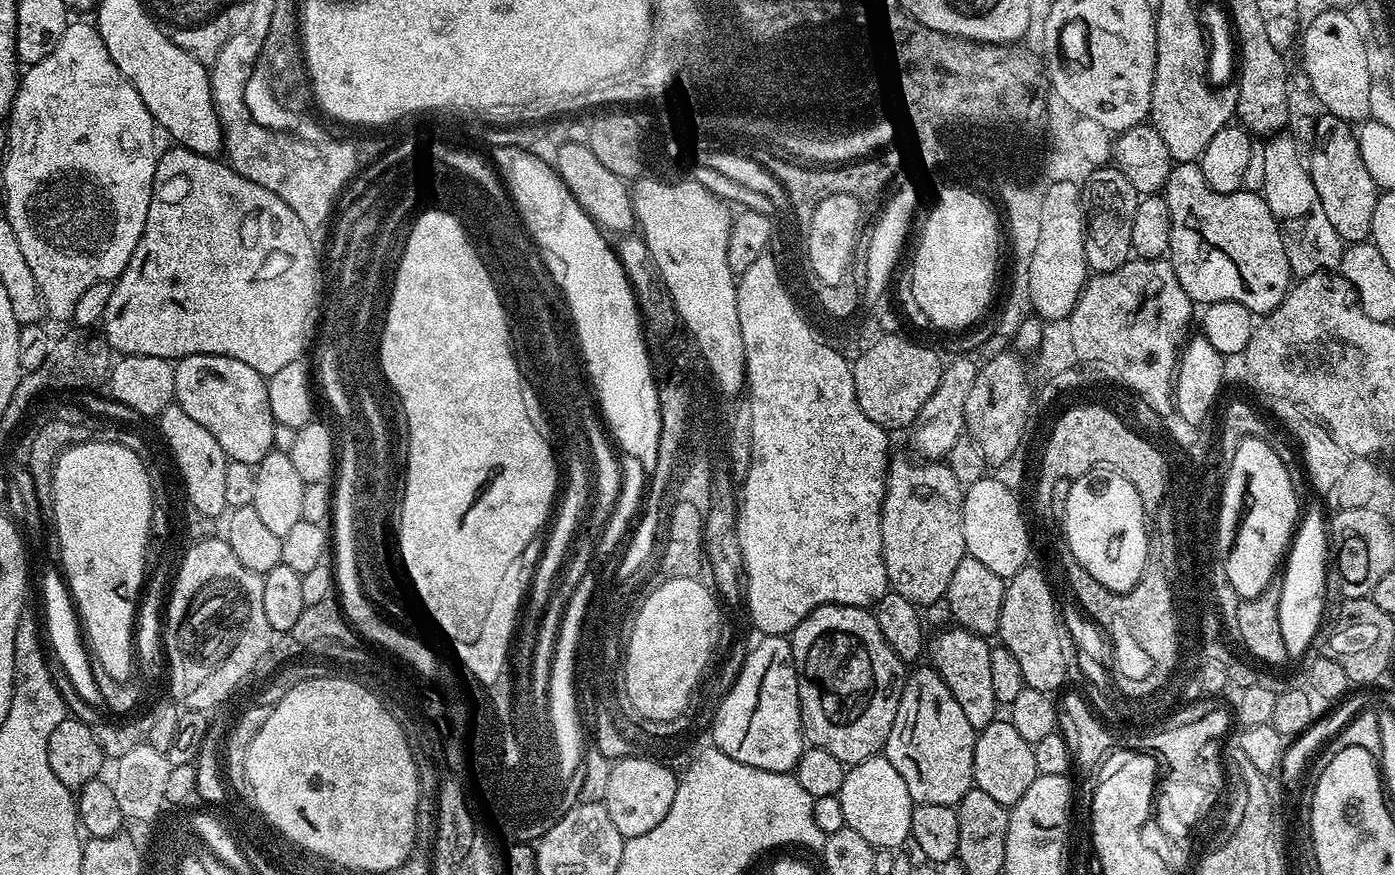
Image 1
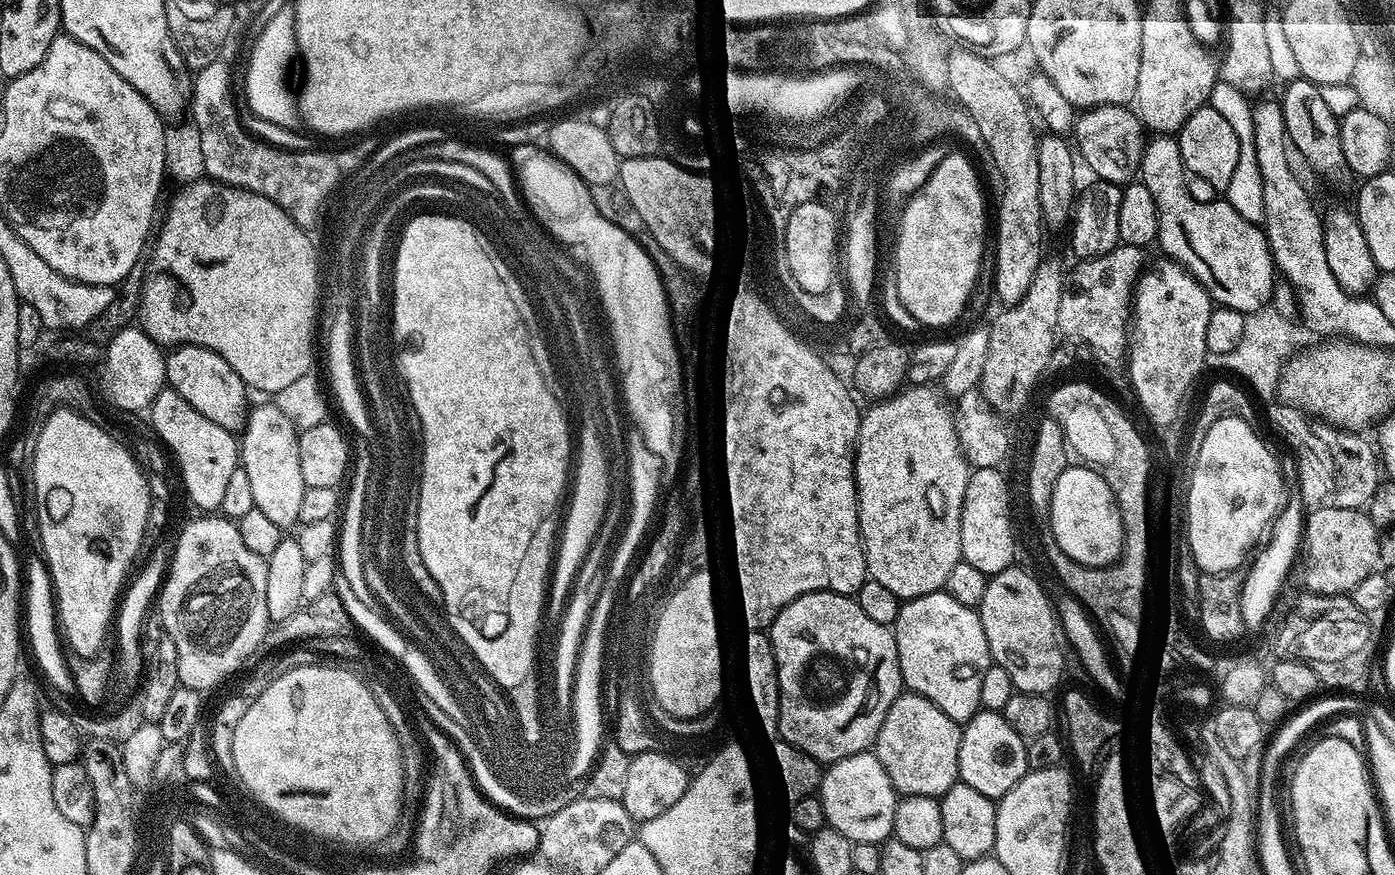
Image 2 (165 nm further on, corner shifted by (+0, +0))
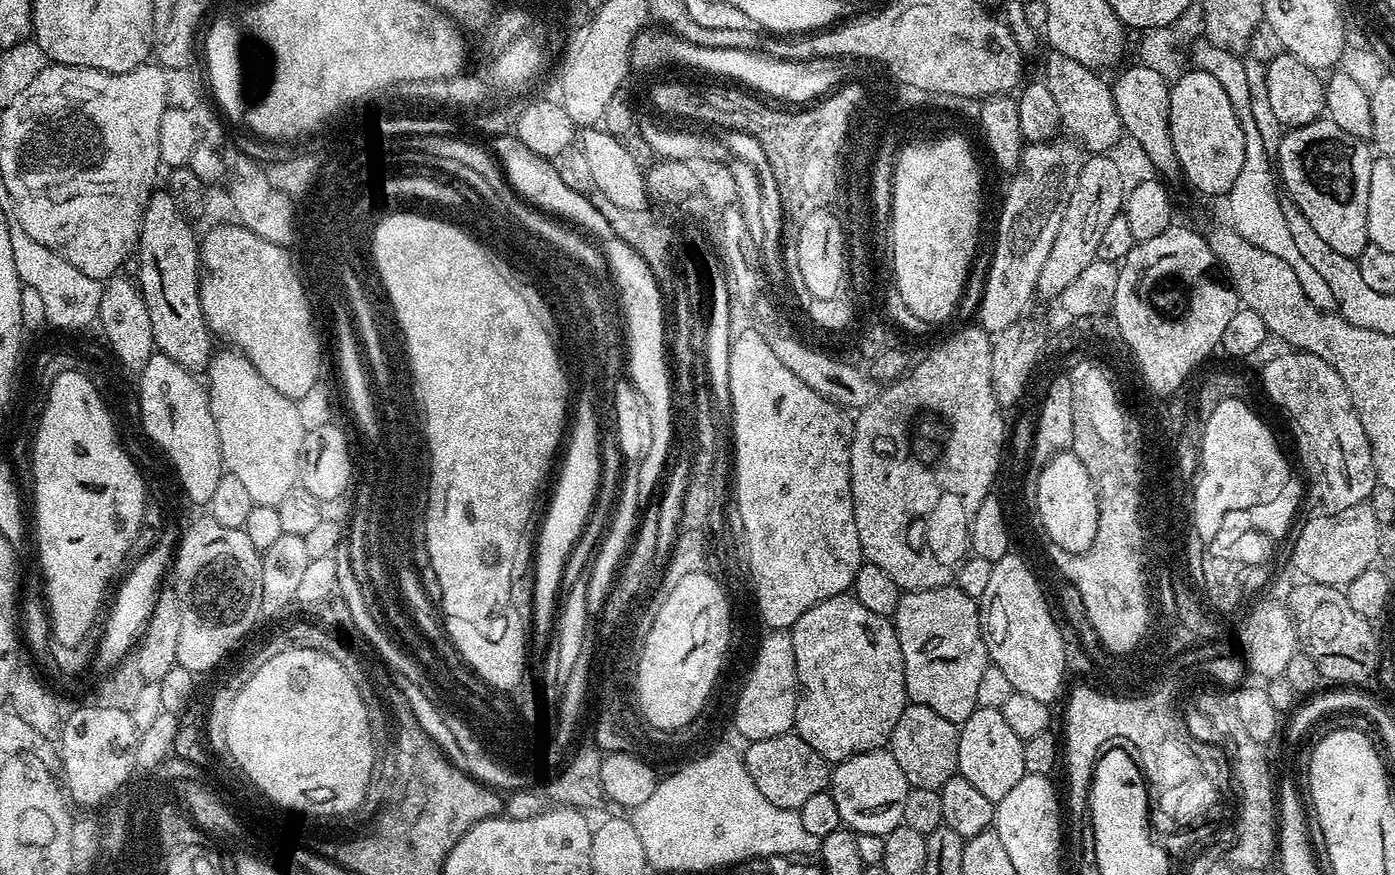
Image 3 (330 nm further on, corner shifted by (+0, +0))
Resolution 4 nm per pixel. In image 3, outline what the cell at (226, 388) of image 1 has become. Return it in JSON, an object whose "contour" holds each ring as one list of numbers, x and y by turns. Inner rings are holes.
{"contour":[[153,191,144,207,144,223,140,226,140,239,138,241,138,256,140,252,140,280,138,287,144,296,144,301,150,314,152,327,152,343,155,351,166,354,174,362,178,362,189,372,199,373,199,368,207,369,214,355,213,337,208,330,208,323,204,321,202,306,200,305,200,240,198,232,191,228,188,216,182,211,175,197,167,191]]}

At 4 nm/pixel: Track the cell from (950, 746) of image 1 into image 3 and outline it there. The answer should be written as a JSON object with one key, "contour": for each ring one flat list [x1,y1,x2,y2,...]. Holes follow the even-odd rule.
{"contour":[[909,703,892,731,890,751,894,762,902,766,902,774,906,774,911,787,938,790,951,776,957,775,959,737,959,727,942,718,942,714,934,714,934,710,921,704]]}

